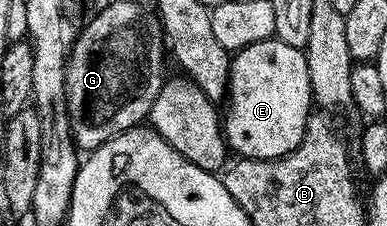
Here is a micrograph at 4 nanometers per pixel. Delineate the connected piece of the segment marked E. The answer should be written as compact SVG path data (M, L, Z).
M266 38L263 42L249 44L244 50L238 51L231 60L231 85L229 87L229 103L231 111L225 114L225 133L228 147L232 151L236 150L239 158L277 158L287 154L291 150L296 150L303 139L303 130L307 126L307 120L313 113L313 95L311 92L311 81L309 80L309 68L307 67L307 55L298 46L290 46L279 41L278 38Z

